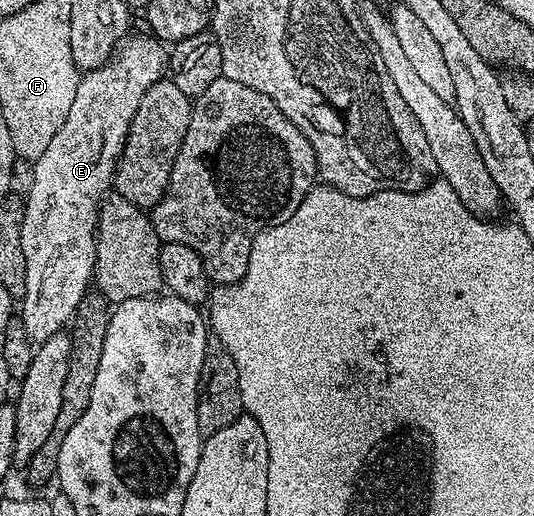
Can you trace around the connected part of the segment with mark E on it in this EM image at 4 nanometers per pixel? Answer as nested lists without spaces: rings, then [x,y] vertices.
[[[130,34],[118,44],[107,63],[98,68],[90,68],[77,81],[75,98],[71,101],[71,111],[67,118],[63,118],[63,126],[55,133],[55,138],[51,138],[51,146],[39,154],[39,158],[32,161],[33,181],[29,184],[29,193],[24,193],[25,213],[23,214],[23,258],[27,266],[27,290],[25,295],[19,300],[19,318],[23,322],[23,330],[27,330],[27,338],[33,341],[34,345],[42,344],[51,334],[62,331],[72,321],[77,314],[79,302],[90,291],[93,278],[93,263],[95,262],[95,250],[97,249],[97,212],[101,209],[101,202],[113,186],[113,175],[117,169],[117,159],[121,157],[121,151],[127,138],[127,130],[131,126],[131,118],[135,118],[135,110],[139,110],[139,102],[143,102],[143,94],[155,86],[167,72],[167,48],[162,41],[152,34],[136,36]]]

